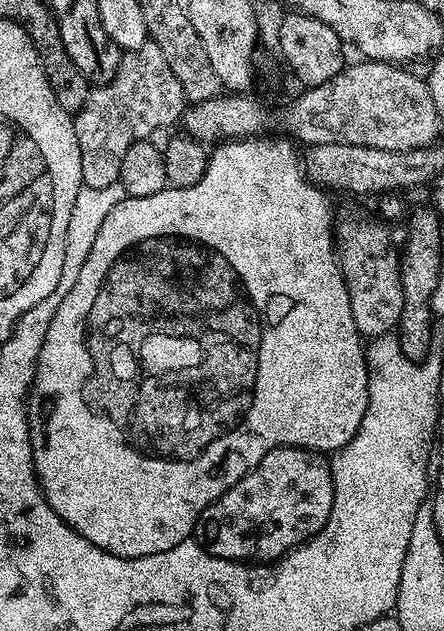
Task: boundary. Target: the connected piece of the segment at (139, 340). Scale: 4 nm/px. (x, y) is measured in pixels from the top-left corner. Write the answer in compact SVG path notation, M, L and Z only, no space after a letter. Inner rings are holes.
M260 134L260 135L257 135L257 136L256 136L256 137L255 137L255 138L245 138L245 139L242 139L242 140L237 140L237 141L235 141L235 142L220 142L220 143L217 143L217 144L216 144L216 145L215 145L215 147L213 147L213 148L212 148L212 149L211 149L211 152L210 152L210 155L209 155L209 157L208 157L208 165L207 165L207 166L206 166L206 174L205 174L205 175L204 175L204 176L203 176L203 177L202 177L202 178L201 178L201 179L200 179L200 180L199 180L199 182L197 182L197 184L195 184L195 185L194 185L194 186L190 186L190 187L189 187L189 188L174 188L174 187L171 187L171 186L169 186L169 187L166 187L166 188L164 188L164 189L162 189L162 191L160 191L160 192L159 192L159 193L158 193L158 194L150 194L150 195L149 195L149 196L147 196L147 197L146 197L146 198L134 198L134 197L133 197L133 196L130 196L130 197L127 197L127 198L125 198L125 199L124 199L124 200L123 200L123 201L122 201L122 202L118 202L118 206L114 206L114 210L110 210L110 214L106 214L106 222L102 222L102 230L98 230L98 238L94 238L94 246L90 246L90 254L86 254L86 262L82 262L82 270L78 270L78 278L77 278L77 279L76 279L76 280L75 280L75 282L74 282L74 286L70 286L70 294L66 294L66 298L62 298L62 306L58 306L58 310L54 310L54 318L50 318L50 330L46 330L46 342L42 342L42 350L41 350L41 351L40 351L40 353L39 353L39 354L38 354L38 358L37 358L37 359L36 359L36 373L35 373L35 374L34 374L34 378L33 378L33 379L32 379L32 386L31 386L31 389L30 389L30 395L29 395L29 397L28 397L28 433L29 433L29 434L30 434L30 438L31 438L31 439L32 439L32 461L33 461L33 462L34 462L34 466L35 466L35 467L36 467L36 479L37 479L37 480L39 480L39 481L40 481L40 489L42 489L42 490L43 490L43 492L44 492L44 497L45 497L45 498L46 498L46 502L47 502L47 503L48 503L48 505L49 505L49 506L50 506L50 507L51 507L51 508L53 508L53 510L54 510L54 511L56 511L56 513L57 513L57 514L58 514L58 515L60 515L60 517L62 517L62 519L64 519L64 521L66 521L66 522L67 522L67 524L68 524L68 525L69 525L69 526L71 526L71 528L73 528L73 529L74 529L74 530L75 530L75 531L76 531L76 532L77 532L77 533L78 533L78 534L82 534L82 538L86 538L86 542L90 542L90 543L91 543L91 544L93 544L93 545L94 545L94 546L98 546L98 547L99 547L99 548L101 548L101 549L102 549L102 550L106 550L106 551L107 551L107 552L109 552L109 553L110 553L110 554L114 554L114 555L115 555L115 556L117 556L117 557L118 557L118 558L126 558L126 559L127 559L127 560L133 560L133 559L134 559L134 558L146 558L146 557L147 557L147 556L149 556L149 555L150 555L150 554L162 554L162 553L163 553L163 552L165 552L165 551L166 551L166 550L170 550L170 549L171 549L171 548L173 548L173 547L174 547L174 546L178 546L178 545L179 545L179 544L181 544L181 543L182 543L182 542L183 542L183 541L184 541L184 540L187 540L187 539L189 539L189 537L191 537L191 536L192 536L192 535L193 535L193 533L195 533L195 532L196 532L196 531L197 531L197 528L198 528L198 521L199 521L199 518L200 518L200 516L201 516L201 514L202 514L202 513L204 513L204 511L205 511L205 510L207 510L207 509L208 509L208 508L209 508L209 507L210 507L210 506L211 506L211 504L212 504L212 503L214 503L214 502L215 502L215 501L216 501L216 499L218 499L218 497L219 497L219 496L221 496L221 495L222 495L222 494L226 494L226 490L230 490L230 486L234 486L234 485L235 485L235 484L236 484L236 483L237 483L237 482L239 482L239 481L240 481L240 479L242 479L242 478L243 478L243 476L244 476L244 475L245 475L245 474L247 474L247 473L248 473L248 472L249 472L249 471L250 471L250 470L254 470L254 466L258 466L258 462L262 462L262 458L266 458L266 454L270 454L270 450L274 450L274 449L275 449L275 448L306 448L306 449L308 449L308 451L309 451L309 452L319 452L319 453L321 453L321 454L334 454L334 453L335 453L335 452L336 452L336 451L338 451L338 449L340 449L340 448L341 448L341 447L342 447L342 446L346 446L346 442L350 442L350 438L354 438L354 434L355 434L355 433L356 433L356 431L357 431L357 430L358 430L358 426L362 426L362 418L363 418L363 417L364 417L364 415L365 415L365 414L366 414L366 406L367 406L367 405L368 405L368 378L369 378L369 375L370 375L370 373L369 373L369 370L368 370L368 361L367 361L367 359L366 359L366 348L365 348L365 345L364 345L364 344L363 344L363 343L362 343L362 337L361 337L361 334L360 334L360 331L359 331L359 330L358 330L358 326L357 326L357 325L356 325L356 323L355 323L355 322L354 322L354 314L353 314L353 313L352 313L352 311L351 311L351 310L350 310L350 294L349 294L349 293L348 293L348 291L347 291L347 290L346 290L346 282L345 282L345 281L344 281L344 275L342 275L342 274L341 274L341 273L340 273L340 262L339 262L339 260L337 260L337 258L336 258L336 241L335 241L335 239L334 239L334 219L333 219L333 220L332 220L332 200L331 200L331 198L330 198L330 197L328 197L328 196L331 196L331 195L329 195L329 193L328 193L328 192L327 192L327 191L325 191L325 189L323 189L323 188L321 188L321 187L319 187L319 186L317 186L317 185L315 185L315 184L313 184L313 183L312 183L312 181L311 181L311 180L309 180L309 179L308 179L308 177L307 177L307 176L305 176L305 174L304 174L304 169L303 169L303 167L302 167L302 164L301 164L301 161L300 161L300 160L299 160L299 159L298 159L298 152L297 152L297 156L296 156L296 148L297 148L297 145L296 145L296 144L295 144L295 143L293 143L293 141L292 141L292 140L291 140L291 139L288 139L288 140L289 140L289 141L288 141L288 140L271 140L271 138L270 138L270 137L268 137L268 136L264 136L264 135L265 135L265 134Z

